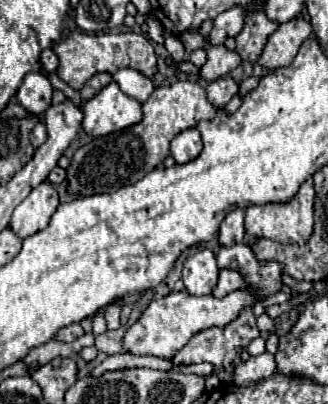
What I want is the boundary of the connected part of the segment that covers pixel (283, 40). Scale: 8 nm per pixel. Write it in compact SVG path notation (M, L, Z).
M302 16L284 22L278 26L278 30L268 38L258 64L268 70L276 70L280 66L290 66L294 56L298 54L304 40L312 36L312 26Z

